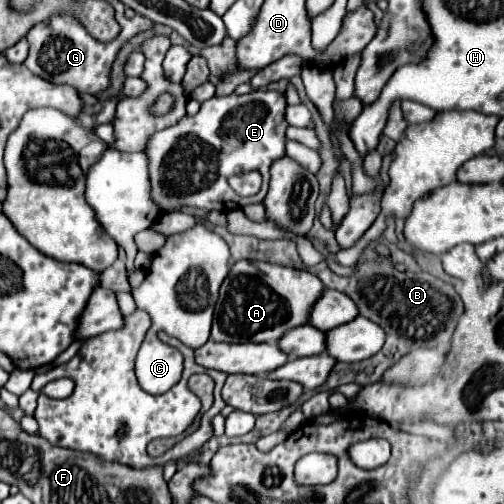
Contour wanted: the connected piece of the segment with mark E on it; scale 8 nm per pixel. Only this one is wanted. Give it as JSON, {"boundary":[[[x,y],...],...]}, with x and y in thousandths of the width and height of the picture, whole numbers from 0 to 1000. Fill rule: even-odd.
{"boundary":[[[512,177],[496,188],[452,188],[405,200],[389,228],[361,232],[349,248],[298,268],[290,284],[302,399],[321,423],[353,411],[389,411],[409,419],[460,419],[492,403],[516,403],[532,379],[536,327],[563,308],[567,276],[567,196],[563,185]],[[516,339],[520,375],[504,391],[472,391],[452,367],[452,351]]]}

